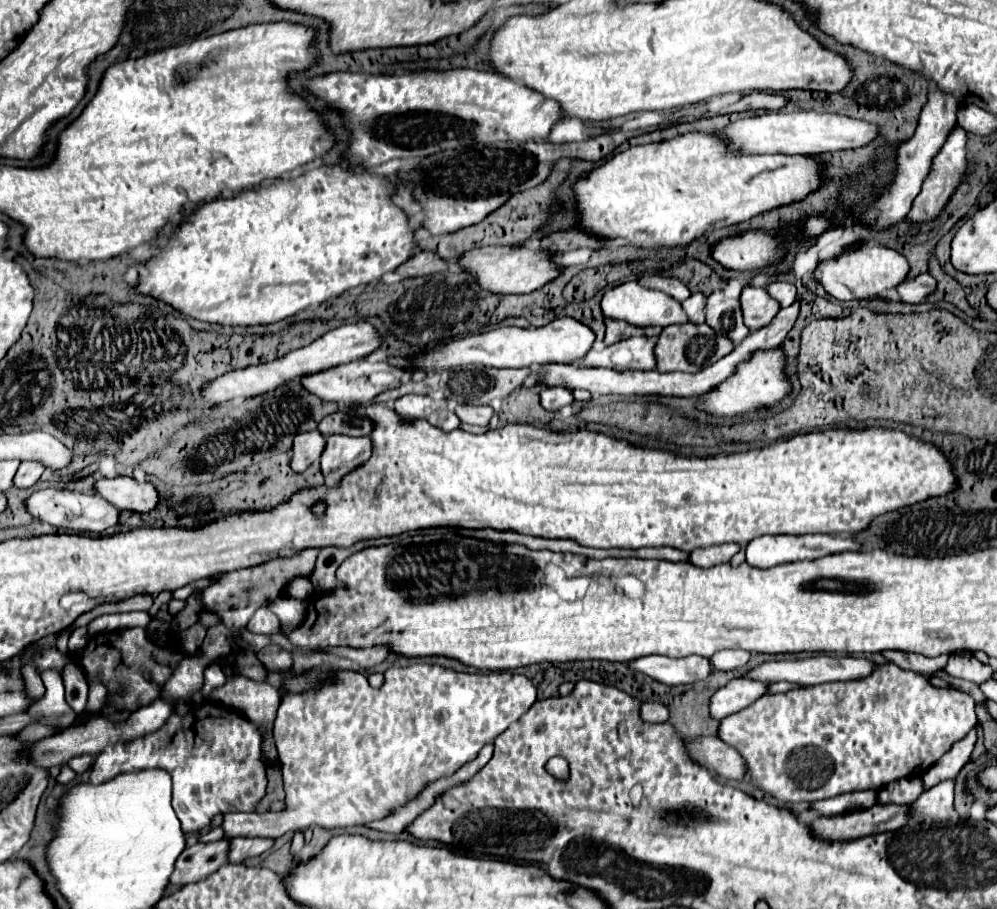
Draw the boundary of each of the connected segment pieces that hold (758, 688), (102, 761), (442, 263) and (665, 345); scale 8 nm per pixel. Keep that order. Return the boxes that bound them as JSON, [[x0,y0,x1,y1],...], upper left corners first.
[[710,676,770,720],[90,702,266,834],[396,250,448,276],[656,324,734,372]]

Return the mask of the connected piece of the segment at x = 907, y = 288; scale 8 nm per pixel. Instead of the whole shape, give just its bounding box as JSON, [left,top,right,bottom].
[896,272,936,304]

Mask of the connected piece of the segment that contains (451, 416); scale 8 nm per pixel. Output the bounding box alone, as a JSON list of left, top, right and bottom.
[396,394,460,430]

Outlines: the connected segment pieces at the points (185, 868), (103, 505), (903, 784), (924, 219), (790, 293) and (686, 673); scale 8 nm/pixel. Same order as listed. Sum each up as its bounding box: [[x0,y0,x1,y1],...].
[[168,838,228,886],[26,488,120,532],[878,778,923,804],[906,124,968,224],[768,282,796,306],[630,656,714,684]]

